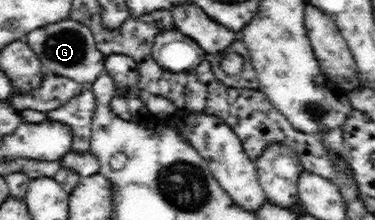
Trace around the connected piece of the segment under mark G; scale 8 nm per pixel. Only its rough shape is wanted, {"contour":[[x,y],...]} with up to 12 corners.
{"contour":[[60,20],[23,38],[46,74],[91,86],[106,57],[93,32]]}

